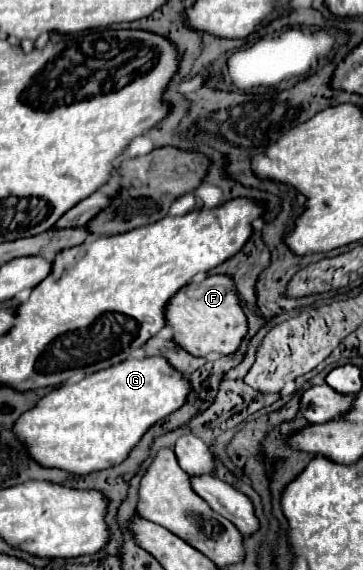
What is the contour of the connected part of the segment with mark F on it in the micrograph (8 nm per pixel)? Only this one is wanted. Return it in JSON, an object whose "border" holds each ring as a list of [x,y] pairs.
{"border":[[[208,276],[190,280],[180,288],[164,310],[166,324],[172,328],[172,340],[192,356],[208,356],[208,352],[232,354],[246,336],[246,316],[238,302],[238,292],[228,276]]]}

